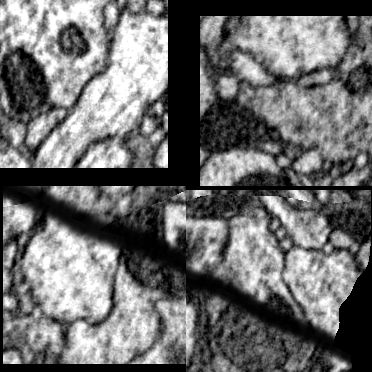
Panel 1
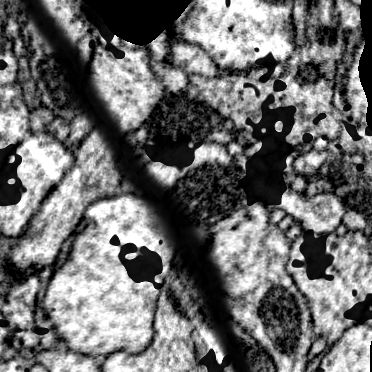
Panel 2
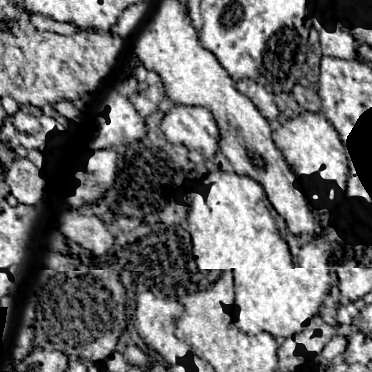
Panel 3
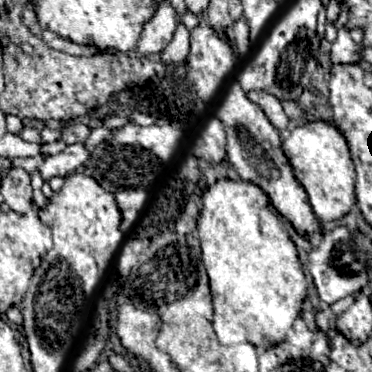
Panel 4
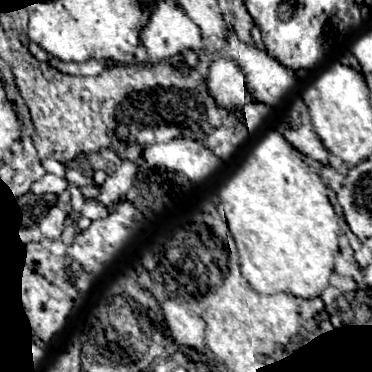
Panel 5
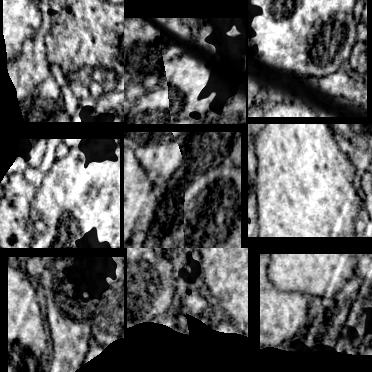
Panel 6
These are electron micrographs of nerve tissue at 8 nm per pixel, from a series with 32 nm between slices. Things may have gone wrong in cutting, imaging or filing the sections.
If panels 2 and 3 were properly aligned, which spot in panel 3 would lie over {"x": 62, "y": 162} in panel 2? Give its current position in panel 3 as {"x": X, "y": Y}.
{"x": 285, "y": 139}

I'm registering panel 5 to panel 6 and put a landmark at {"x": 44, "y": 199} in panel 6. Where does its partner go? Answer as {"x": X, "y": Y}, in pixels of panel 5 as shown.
{"x": 70, "y": 266}

